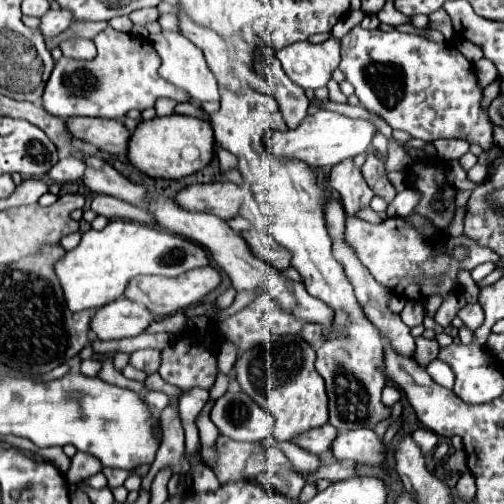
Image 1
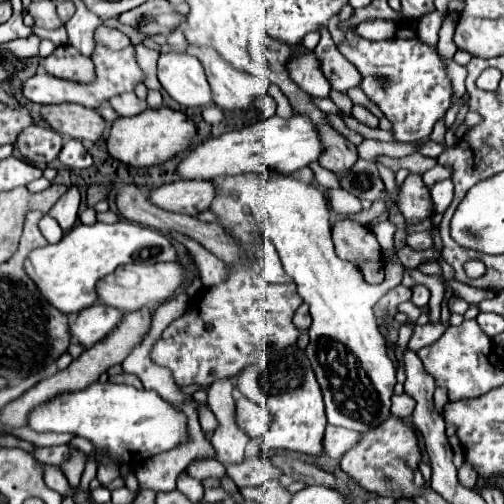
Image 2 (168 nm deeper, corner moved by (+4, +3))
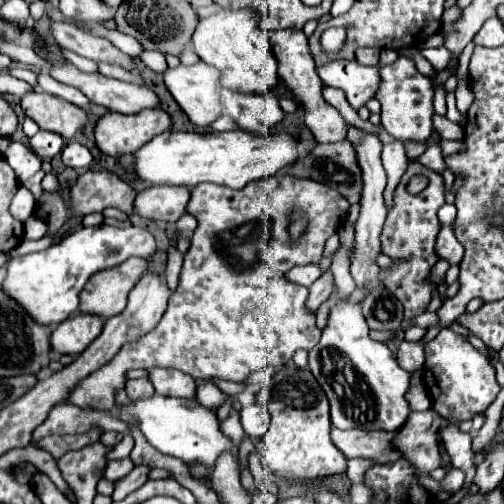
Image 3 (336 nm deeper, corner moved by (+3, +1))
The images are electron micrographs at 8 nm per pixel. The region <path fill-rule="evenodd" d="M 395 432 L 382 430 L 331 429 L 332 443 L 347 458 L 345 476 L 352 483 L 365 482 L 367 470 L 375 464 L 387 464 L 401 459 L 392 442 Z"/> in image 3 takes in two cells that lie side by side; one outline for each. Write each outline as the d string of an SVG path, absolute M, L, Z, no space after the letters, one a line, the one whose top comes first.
M331 429L332 443L347 459L368 458L375 464L387 464L401 459L392 442L395 432L382 430Z
M352 458L347 459L347 468L345 476L349 478L352 483L362 484L365 482L367 470L374 467L375 463L368 458Z

